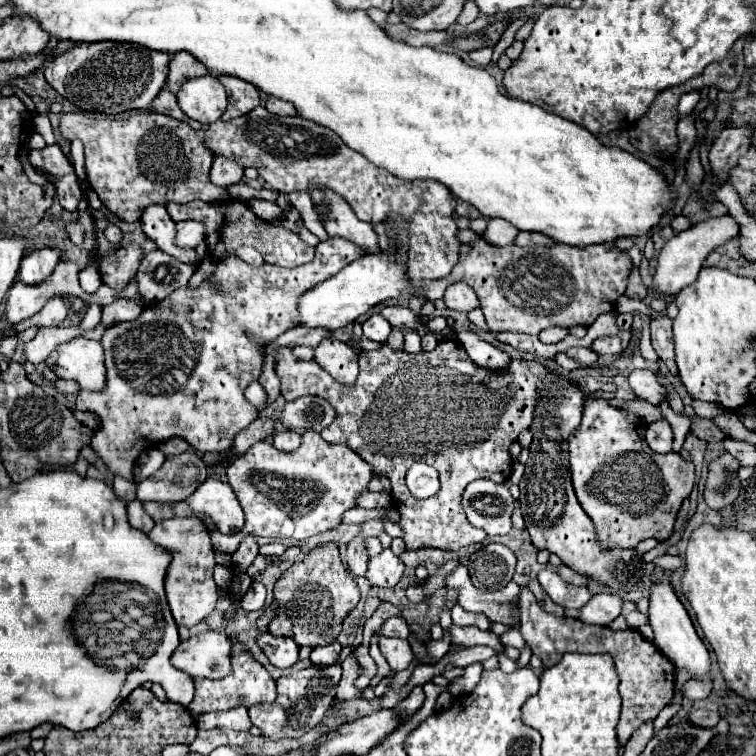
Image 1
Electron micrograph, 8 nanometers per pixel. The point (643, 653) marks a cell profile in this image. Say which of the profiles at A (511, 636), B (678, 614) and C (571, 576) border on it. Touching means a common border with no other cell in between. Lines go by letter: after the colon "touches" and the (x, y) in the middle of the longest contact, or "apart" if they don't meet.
A: touches (521, 635)
B: touches (664, 655)
C: apart

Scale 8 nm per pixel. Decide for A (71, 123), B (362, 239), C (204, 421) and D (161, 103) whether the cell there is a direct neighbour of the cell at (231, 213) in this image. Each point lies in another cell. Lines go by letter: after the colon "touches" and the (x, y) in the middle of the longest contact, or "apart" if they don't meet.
A: touches (197, 199)
B: apart
C: touches (293, 266)
D: apart

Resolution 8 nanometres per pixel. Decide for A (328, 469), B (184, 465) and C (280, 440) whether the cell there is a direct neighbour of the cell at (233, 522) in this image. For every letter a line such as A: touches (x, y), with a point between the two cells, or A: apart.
A: touches (237, 500)
B: touches (197, 487)
C: apart

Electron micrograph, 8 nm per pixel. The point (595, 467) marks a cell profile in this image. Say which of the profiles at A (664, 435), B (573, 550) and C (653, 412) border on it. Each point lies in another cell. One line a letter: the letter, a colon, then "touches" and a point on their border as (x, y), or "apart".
A: touches (649, 445)
B: touches (577, 497)
C: touches (634, 414)

